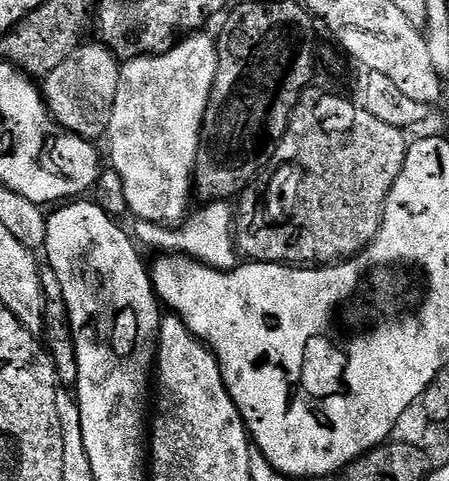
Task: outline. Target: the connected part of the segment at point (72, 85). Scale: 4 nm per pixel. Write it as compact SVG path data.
M81 43L80 47L72 51L70 58L62 62L62 66L58 66L42 80L42 99L48 106L51 119L64 131L90 141L107 133L122 67L121 61L110 48L103 43L95 43Z

